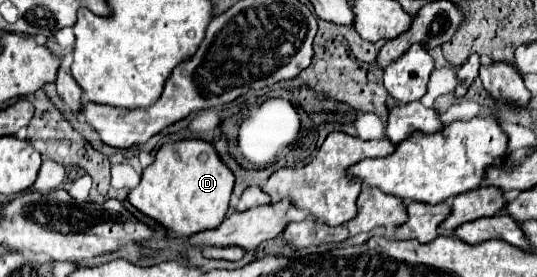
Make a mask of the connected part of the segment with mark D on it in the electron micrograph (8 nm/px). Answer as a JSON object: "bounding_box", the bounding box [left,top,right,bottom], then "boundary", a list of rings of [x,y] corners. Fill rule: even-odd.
{"bounding_box":[128,139,234,237],"boundary":[[[186,139],[166,143],[154,163],[144,169],[142,181],[130,191],[128,201],[146,217],[166,229],[166,237],[192,237],[200,231],[216,229],[228,211],[234,175],[224,167],[212,143]]]}

